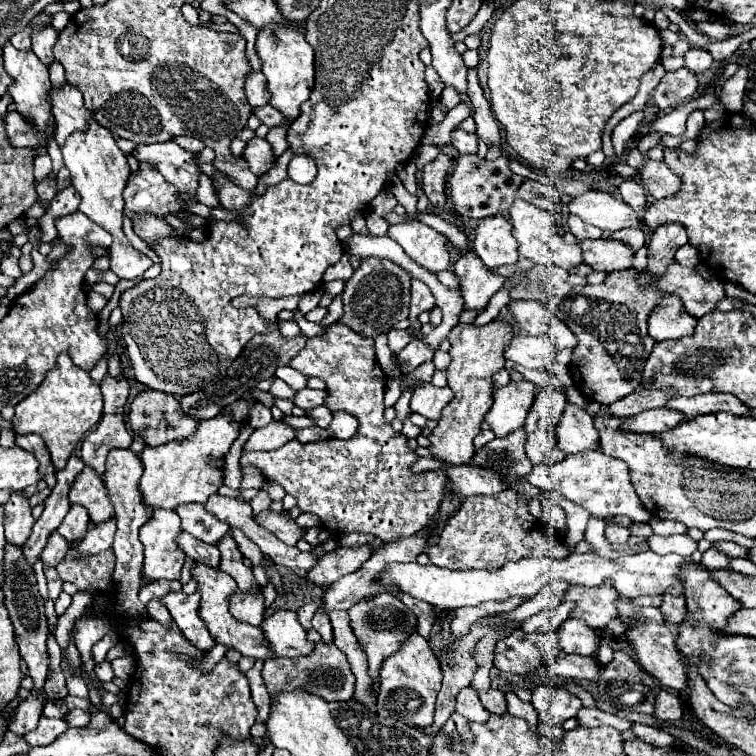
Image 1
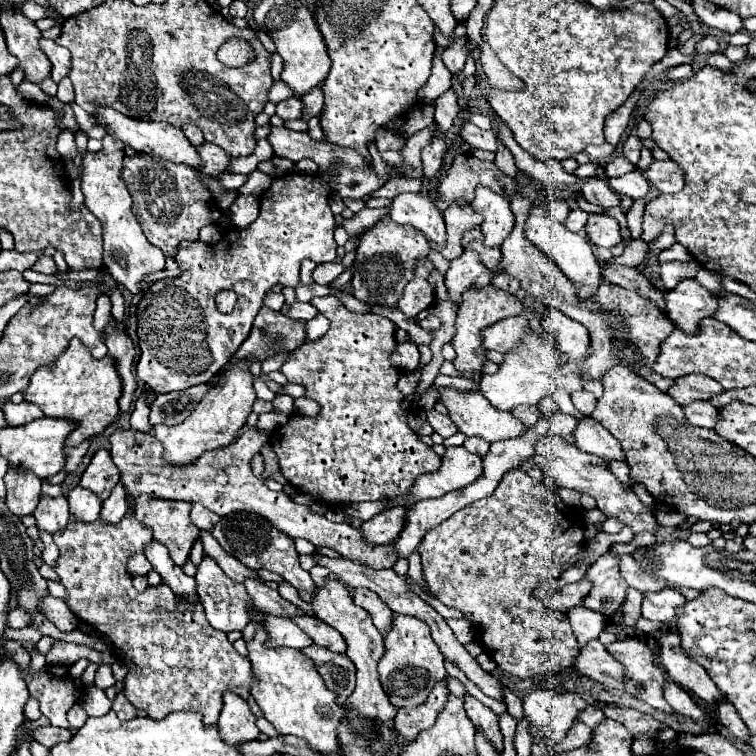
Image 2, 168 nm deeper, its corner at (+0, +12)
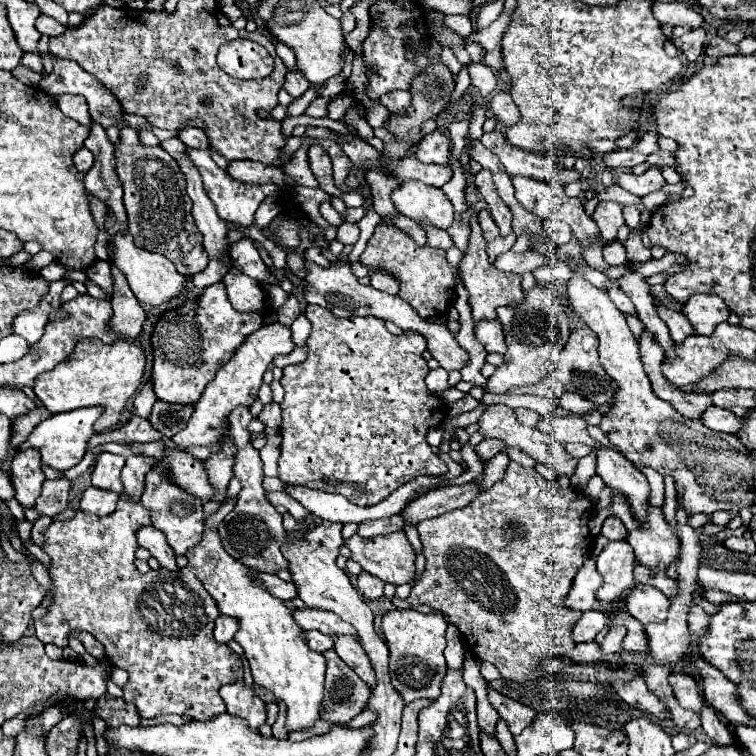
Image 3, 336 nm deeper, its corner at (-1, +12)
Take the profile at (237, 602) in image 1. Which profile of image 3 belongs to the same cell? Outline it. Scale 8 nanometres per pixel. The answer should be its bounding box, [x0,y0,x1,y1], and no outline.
[214,616,238,644]

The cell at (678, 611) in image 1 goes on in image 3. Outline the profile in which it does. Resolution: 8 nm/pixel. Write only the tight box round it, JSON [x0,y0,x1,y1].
[624,584,670,624]

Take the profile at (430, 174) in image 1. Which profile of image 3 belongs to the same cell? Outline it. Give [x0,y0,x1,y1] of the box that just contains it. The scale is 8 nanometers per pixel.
[416,130,450,164]

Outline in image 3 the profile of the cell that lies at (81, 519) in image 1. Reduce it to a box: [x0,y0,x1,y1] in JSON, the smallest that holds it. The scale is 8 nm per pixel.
[80,486,120,516]

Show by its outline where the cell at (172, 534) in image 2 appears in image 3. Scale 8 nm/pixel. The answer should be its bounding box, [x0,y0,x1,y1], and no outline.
[140,468,204,554]

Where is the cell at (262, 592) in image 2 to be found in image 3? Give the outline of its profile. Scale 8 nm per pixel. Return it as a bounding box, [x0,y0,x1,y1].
[294,610,358,640]

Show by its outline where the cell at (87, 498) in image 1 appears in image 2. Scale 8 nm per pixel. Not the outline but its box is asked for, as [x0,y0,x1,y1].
[79,448,119,502]

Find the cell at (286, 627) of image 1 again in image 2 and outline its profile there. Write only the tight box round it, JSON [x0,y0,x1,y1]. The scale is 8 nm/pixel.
[293,616,345,652]

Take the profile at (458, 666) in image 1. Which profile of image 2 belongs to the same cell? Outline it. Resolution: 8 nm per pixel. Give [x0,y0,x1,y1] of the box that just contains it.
[395,678,449,740]

